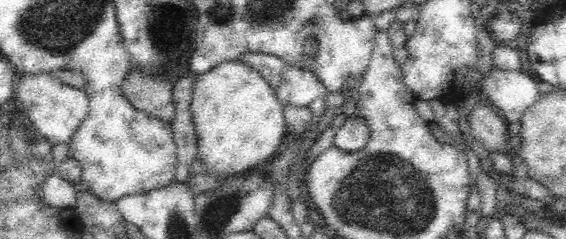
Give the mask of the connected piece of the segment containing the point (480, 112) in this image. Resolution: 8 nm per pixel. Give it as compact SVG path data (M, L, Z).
M485 100L478 105L476 103L469 115L468 127L470 127L471 136L480 141L486 150L498 152L504 148L506 152L509 124L493 109L492 105Z

